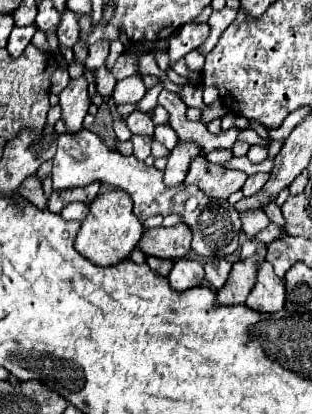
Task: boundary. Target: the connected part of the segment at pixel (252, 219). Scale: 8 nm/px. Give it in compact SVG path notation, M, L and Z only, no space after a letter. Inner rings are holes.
M257 211L257 213L245 213L245 217L241 215L241 221L243 221L243 231L249 235L249 237L255 237L257 233L259 233L259 229L263 231L265 227L269 227L271 225L271 219L265 215L265 213L261 213L261 211Z

